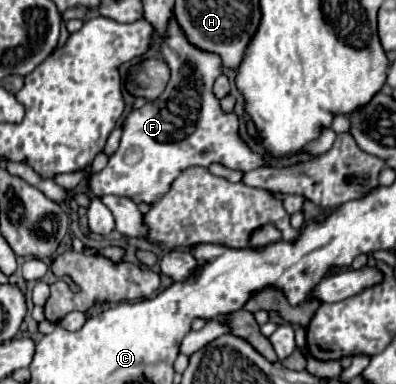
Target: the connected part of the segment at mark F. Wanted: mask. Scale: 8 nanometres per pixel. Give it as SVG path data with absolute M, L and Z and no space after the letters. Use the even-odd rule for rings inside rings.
M176 19L170 23L166 41L160 41L158 33L154 33L152 47L164 55L172 71L168 87L156 101L146 103L126 117L118 151L108 159L108 165L100 173L90 177L92 193L96 197L110 193L128 197L134 203L152 205L168 193L174 179L188 167L208 167L210 163L222 163L244 173L264 167L264 155L256 153L240 137L238 115L234 111L224 113L220 101L212 93L212 85L222 71L220 57L194 49L194 45L182 37Z

